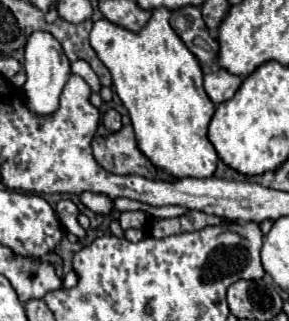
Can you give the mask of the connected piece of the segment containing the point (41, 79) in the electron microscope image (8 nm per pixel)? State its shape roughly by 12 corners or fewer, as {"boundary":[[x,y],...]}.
{"boundary":[[49,31],[25,43],[29,109],[57,109],[71,65]]}

